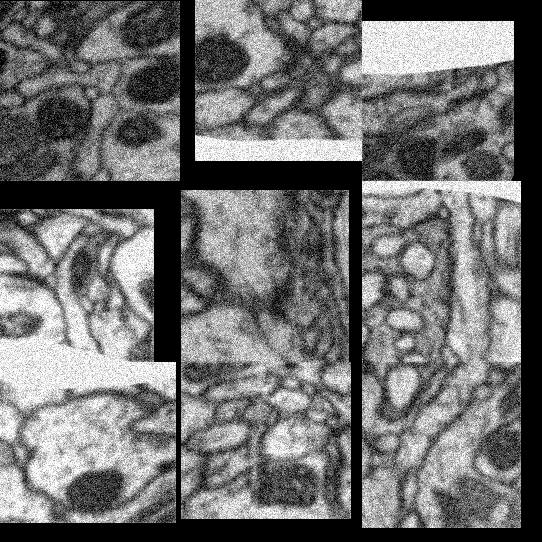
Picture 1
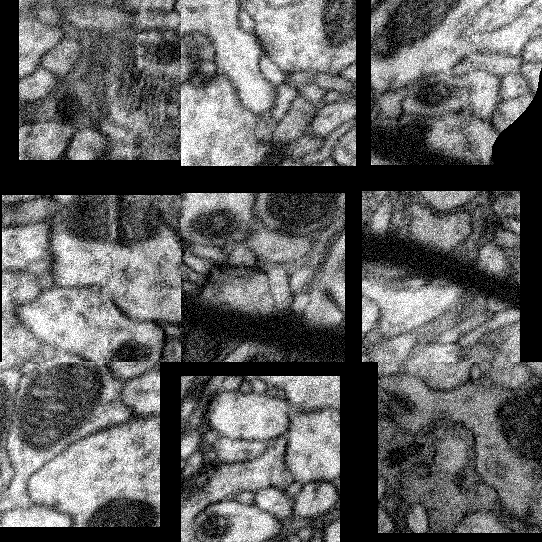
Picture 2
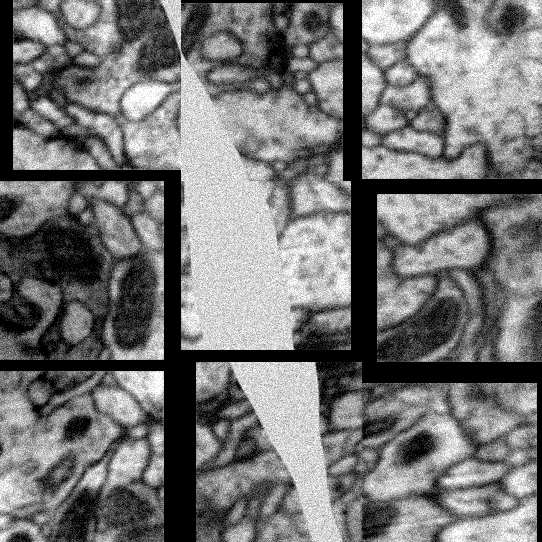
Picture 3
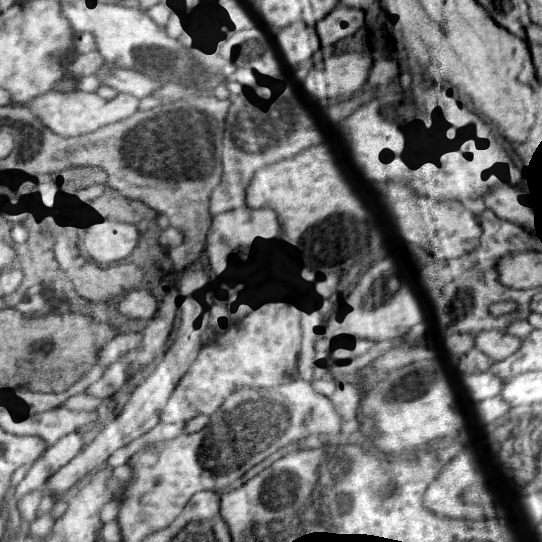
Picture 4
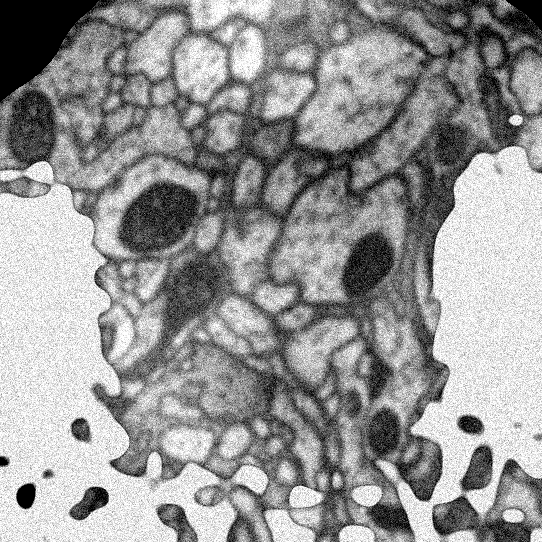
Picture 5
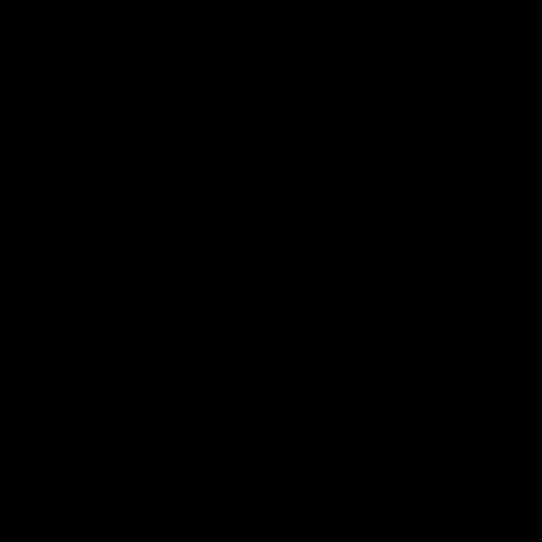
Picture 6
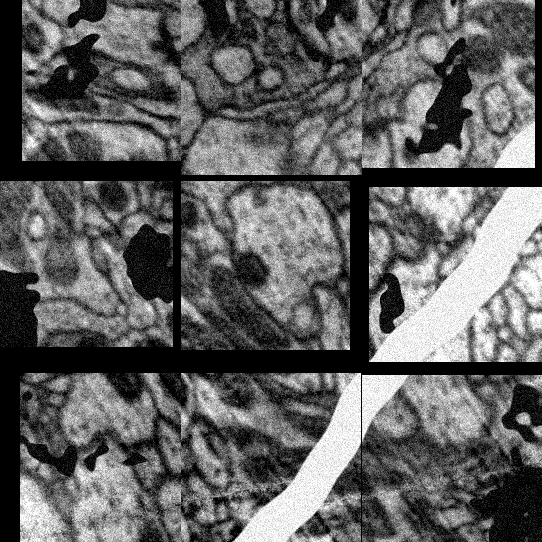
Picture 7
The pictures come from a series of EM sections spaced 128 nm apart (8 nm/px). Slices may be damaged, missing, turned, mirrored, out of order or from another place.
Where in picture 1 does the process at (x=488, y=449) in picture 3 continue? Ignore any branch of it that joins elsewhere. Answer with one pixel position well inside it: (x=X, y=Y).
(x=230, y=410)

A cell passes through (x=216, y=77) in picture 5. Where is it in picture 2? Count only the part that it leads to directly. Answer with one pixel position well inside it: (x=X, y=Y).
(x=323, y=446)

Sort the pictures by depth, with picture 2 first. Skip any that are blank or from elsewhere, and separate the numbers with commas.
2, 4, 5, 1, 7, 3

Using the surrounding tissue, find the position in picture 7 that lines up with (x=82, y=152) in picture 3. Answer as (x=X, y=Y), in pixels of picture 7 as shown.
(x=376, y=13)

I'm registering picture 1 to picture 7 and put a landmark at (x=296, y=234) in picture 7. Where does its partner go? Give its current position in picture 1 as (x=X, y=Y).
(x=65, y=438)

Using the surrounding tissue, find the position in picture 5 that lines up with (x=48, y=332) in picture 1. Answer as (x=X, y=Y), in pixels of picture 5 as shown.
(x=118, y=339)

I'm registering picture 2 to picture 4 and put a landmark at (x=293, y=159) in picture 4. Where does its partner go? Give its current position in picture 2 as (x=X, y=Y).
(x=71, y=446)

